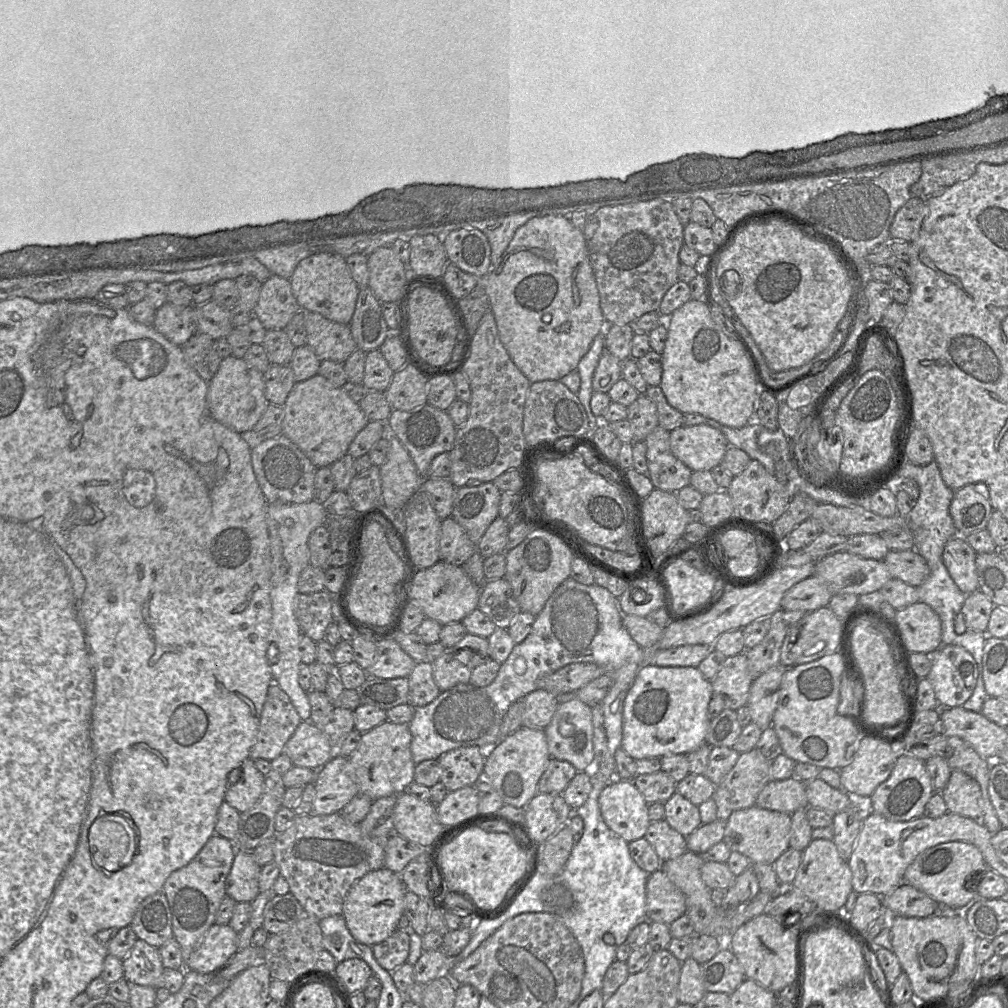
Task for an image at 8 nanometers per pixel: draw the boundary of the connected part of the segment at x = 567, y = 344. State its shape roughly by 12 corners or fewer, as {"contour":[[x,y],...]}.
{"contour":[[516,230],[483,282],[531,384],[606,329],[583,231]]}

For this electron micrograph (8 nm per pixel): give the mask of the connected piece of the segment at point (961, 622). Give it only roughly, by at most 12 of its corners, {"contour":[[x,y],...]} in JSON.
{"contour":[[980,590],[966,595],[955,633],[986,632],[992,601]]}

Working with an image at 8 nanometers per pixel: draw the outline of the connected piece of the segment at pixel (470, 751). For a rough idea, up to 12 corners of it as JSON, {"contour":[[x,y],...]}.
{"contour":[[487,750],[443,753],[440,782],[448,791],[483,778]]}

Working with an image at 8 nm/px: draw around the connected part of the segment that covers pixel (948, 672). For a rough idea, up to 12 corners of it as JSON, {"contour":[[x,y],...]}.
{"contour":[[961,646],[929,655],[941,708],[961,707],[973,694],[977,664]]}

